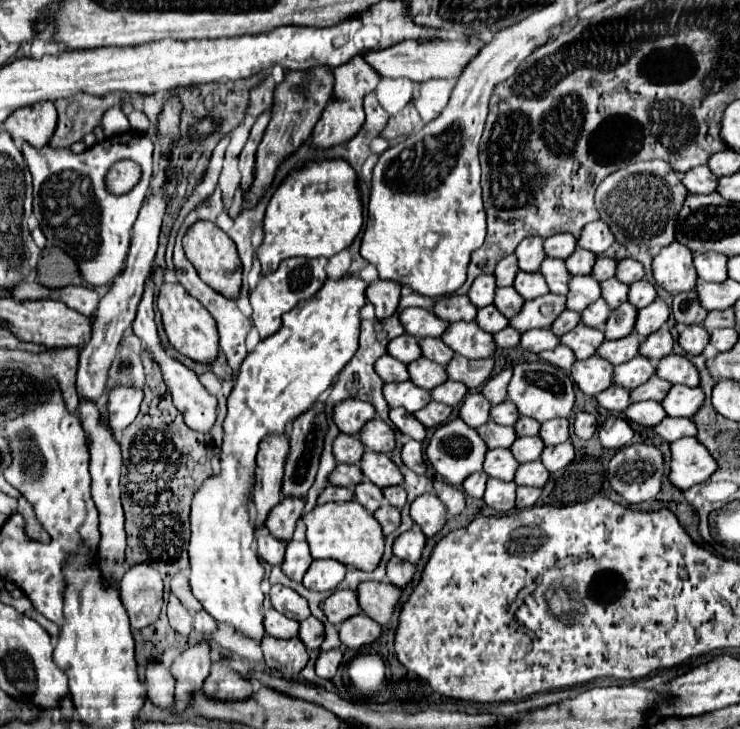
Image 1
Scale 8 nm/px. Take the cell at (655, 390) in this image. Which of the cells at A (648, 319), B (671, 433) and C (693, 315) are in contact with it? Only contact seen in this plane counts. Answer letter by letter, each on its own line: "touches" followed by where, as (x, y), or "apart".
A: apart
B: apart
C: apart

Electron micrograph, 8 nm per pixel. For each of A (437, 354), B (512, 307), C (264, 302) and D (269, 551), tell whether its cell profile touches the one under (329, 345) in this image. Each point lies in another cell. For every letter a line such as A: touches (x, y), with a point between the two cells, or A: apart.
A: apart
B: apart
C: touches (294, 306)
D: touches (255, 549)

